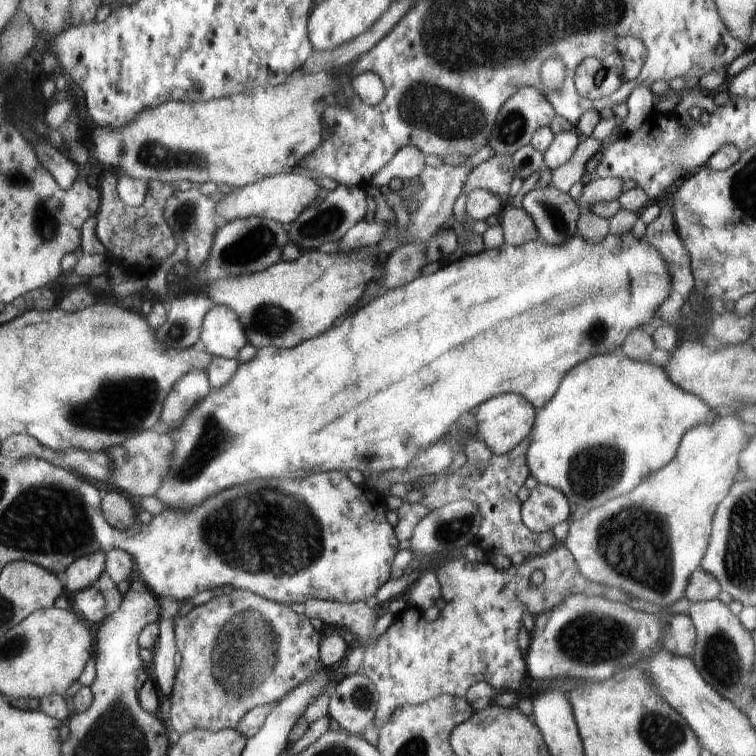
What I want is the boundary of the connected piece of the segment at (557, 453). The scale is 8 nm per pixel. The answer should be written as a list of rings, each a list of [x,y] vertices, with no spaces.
[[[619,352],[598,354],[574,367],[561,381],[553,400],[537,410],[526,454],[530,474],[534,483],[560,490],[580,509],[602,506],[606,500],[634,490],[640,478],[665,468],[676,458],[686,432],[712,422],[717,413],[700,396],[674,384],[665,368],[631,360]]]

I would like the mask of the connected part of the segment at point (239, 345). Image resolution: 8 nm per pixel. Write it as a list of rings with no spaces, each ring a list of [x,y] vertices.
[[[222,304],[210,308],[202,320],[199,340],[212,357],[236,359],[238,352],[249,344],[245,328],[237,312]]]

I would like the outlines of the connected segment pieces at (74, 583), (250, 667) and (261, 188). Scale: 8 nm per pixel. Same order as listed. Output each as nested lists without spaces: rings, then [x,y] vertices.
[[[98,550],[84,558],[78,558],[67,572],[66,585],[72,595],[84,588],[97,587],[107,569],[107,552]]]
[[[233,588],[230,594],[223,592],[220,596],[214,596],[206,604],[202,606],[194,607],[186,616],[177,616],[173,618],[174,624],[174,636],[177,646],[177,652],[182,656],[180,660],[180,668],[176,672],[176,679],[172,686],[172,692],[170,692],[170,720],[168,723],[171,729],[176,730],[178,734],[184,734],[184,732],[190,732],[190,730],[223,730],[234,729],[236,724],[242,719],[242,716],[247,715],[254,708],[260,708],[266,706],[266,704],[272,704],[274,702],[280,703],[281,700],[289,695],[298,684],[301,684],[308,678],[308,676],[314,676],[316,672],[323,669],[321,662],[321,645],[322,640],[328,635],[328,629],[319,630],[314,628],[314,620],[310,620],[304,614],[298,614],[294,612],[288,605],[278,603],[277,601],[270,601],[262,596],[257,596],[256,593],[250,592],[242,588]]]
[[[283,173],[272,177],[265,177],[258,182],[236,188],[218,202],[218,214],[224,222],[244,219],[245,217],[262,217],[284,226],[290,226],[298,219],[302,211],[313,206],[318,201],[321,188],[314,180],[302,176],[302,174]]]

